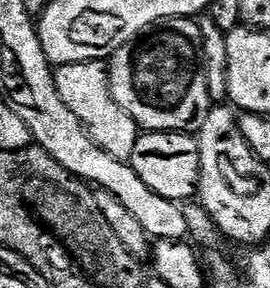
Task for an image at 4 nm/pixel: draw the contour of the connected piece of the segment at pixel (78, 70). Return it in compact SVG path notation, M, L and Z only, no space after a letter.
M87 60L77 64L61 64L55 69L58 98L66 102L70 114L82 122L88 136L106 154L114 154L114 158L125 162L131 161L134 146L142 134L137 128L134 118L114 102L112 91L108 85L108 64L102 60Z

